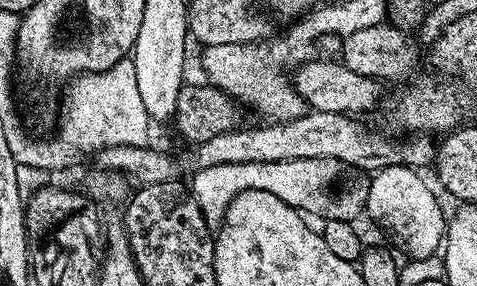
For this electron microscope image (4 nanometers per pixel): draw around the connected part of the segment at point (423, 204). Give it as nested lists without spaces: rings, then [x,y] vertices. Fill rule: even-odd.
[[[391,165],[377,170],[369,180],[365,214],[382,228],[390,231],[403,244],[411,260],[425,260],[435,256],[443,246],[447,229],[444,215],[433,191],[409,165]]]

